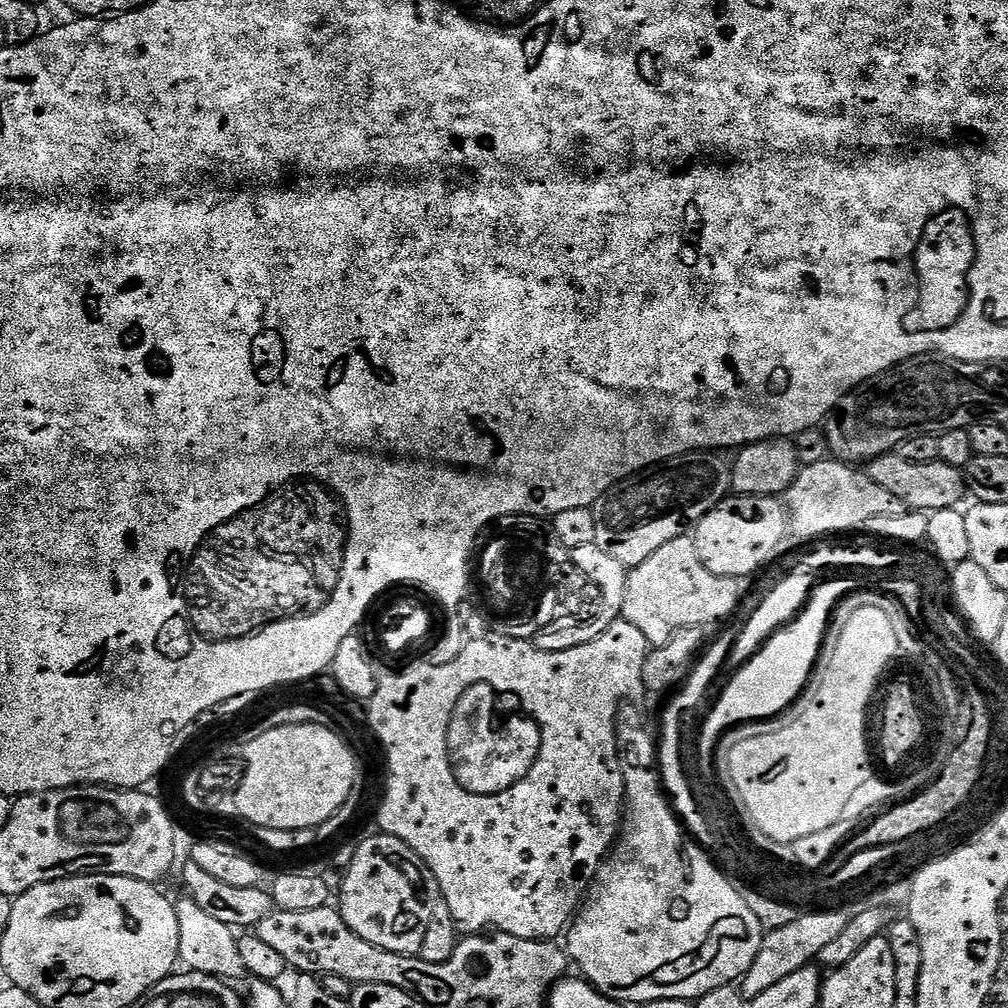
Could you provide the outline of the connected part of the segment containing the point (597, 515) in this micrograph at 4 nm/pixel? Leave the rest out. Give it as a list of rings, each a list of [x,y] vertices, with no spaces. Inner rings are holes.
[[[712,450],[685,452],[683,456],[663,460],[651,470],[637,472],[627,480],[619,480],[610,490],[603,492],[591,507],[594,522],[598,526],[595,544],[602,546],[606,554],[612,555],[618,562],[622,562],[622,566],[631,570],[646,562],[654,550],[662,550],[666,542],[674,542],[674,538],[685,535],[732,492],[732,466],[720,456],[723,455]]]

